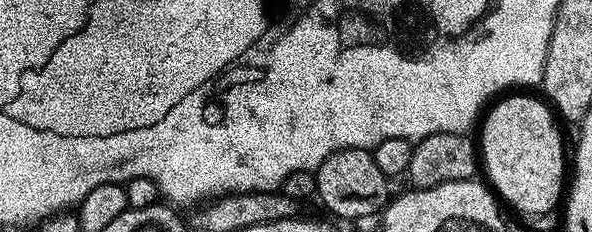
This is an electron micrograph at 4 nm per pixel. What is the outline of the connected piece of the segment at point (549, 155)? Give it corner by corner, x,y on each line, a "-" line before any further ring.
507,94
485,112
480,123
480,163
484,168
484,175
486,171
485,178
489,186
497,192
503,204
511,203
516,210
523,211
526,215
546,215
557,203
559,206
563,202
564,188
568,183
568,151
566,155
566,147
562,144
562,131
558,128
559,120
555,112
541,98
533,99
530,95
533,94

